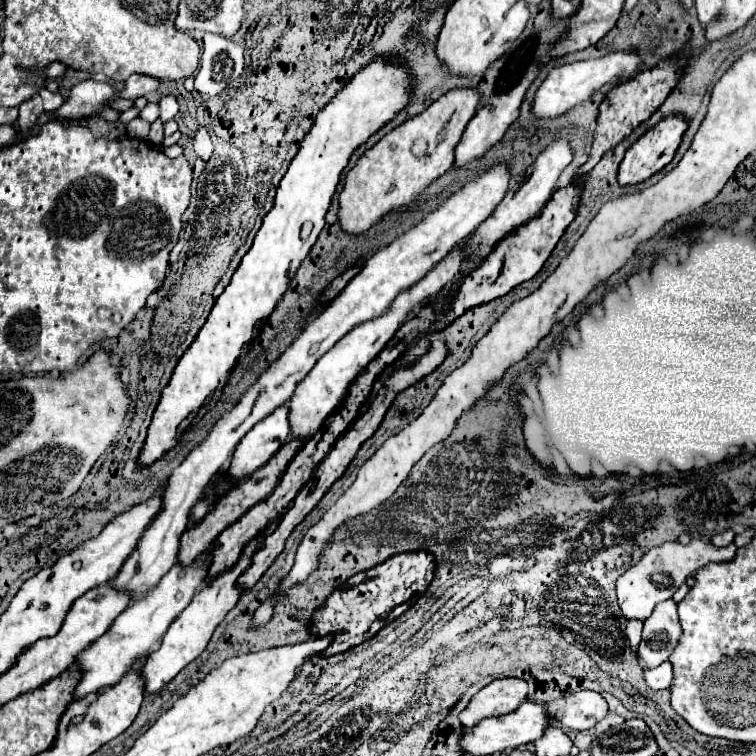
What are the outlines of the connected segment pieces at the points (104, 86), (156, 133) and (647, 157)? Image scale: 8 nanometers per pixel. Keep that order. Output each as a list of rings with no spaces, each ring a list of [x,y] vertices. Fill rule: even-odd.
[[[86,79],[76,83],[70,89],[70,97],[64,101],[64,105],[56,111],[52,111],[52,115],[64,117],[64,119],[86,119],[92,115],[102,115],[108,121],[116,122],[119,119],[120,112],[110,109],[104,105],[106,99],[116,97],[118,89],[114,89],[110,83],[106,81],[94,81],[94,79]]]
[[[156,119],[152,125],[150,125],[150,135],[148,139],[154,143],[154,145],[162,145],[164,141],[164,123],[160,119]]]
[[[668,117],[652,127],[644,137],[640,137],[620,163],[618,183],[642,183],[668,165],[680,145],[684,127],[688,127],[688,123],[682,117]]]

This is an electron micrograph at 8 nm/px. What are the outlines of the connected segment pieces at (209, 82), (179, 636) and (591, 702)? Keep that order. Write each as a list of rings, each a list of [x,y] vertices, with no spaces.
[[[206,33],[202,45],[200,69],[196,73],[196,91],[206,95],[218,95],[234,81],[244,67],[244,51],[234,41],[222,35]]]
[[[262,537],[250,541],[248,547],[244,547],[244,553],[238,559],[238,565],[234,565],[232,569],[228,569],[226,573],[222,573],[222,577],[216,577],[216,581],[212,581],[210,585],[206,585],[204,589],[200,589],[200,593],[196,593],[196,597],[192,597],[192,605],[188,605],[184,609],[184,613],[180,613],[180,617],[176,617],[176,621],[170,625],[168,633],[162,639],[162,645],[158,651],[150,653],[144,667],[142,667],[142,679],[144,679],[144,695],[152,695],[158,693],[166,683],[170,683],[188,663],[192,663],[210,643],[216,627],[222,623],[222,619],[226,617],[226,613],[236,605],[236,601],[240,599],[240,591],[236,589],[236,579],[240,577],[240,573],[250,565],[254,551],[262,545]]]
[[[580,691],[564,699],[564,705],[556,711],[556,719],[574,731],[588,731],[594,723],[608,715],[608,703],[600,693]]]

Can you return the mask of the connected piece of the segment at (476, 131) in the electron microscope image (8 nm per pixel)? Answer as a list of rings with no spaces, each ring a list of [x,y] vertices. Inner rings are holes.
[[[530,67],[516,87],[512,87],[512,89],[506,91],[506,93],[494,95],[494,97],[488,101],[488,105],[484,105],[484,107],[476,113],[476,117],[468,123],[468,127],[466,127],[466,131],[464,131],[462,139],[460,139],[460,143],[458,143],[456,149],[454,149],[454,157],[456,157],[454,169],[462,169],[462,167],[466,167],[466,165],[472,163],[472,161],[482,159],[494,145],[498,145],[498,143],[502,141],[504,133],[508,131],[508,127],[510,127],[510,125],[516,121],[516,117],[518,117],[518,107],[520,107],[520,103],[522,103],[522,97],[524,97],[524,93],[526,93],[528,85],[532,83],[532,79],[536,77],[536,73],[538,73],[538,69],[536,69],[536,67]]]

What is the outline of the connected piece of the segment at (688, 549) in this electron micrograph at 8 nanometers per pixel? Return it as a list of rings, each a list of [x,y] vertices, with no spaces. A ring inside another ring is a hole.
[[[692,539],[690,543],[664,543],[660,547],[650,549],[634,567],[630,567],[622,577],[616,581],[616,595],[618,595],[618,605],[620,611],[626,619],[640,619],[646,621],[652,613],[652,609],[660,603],[666,601],[674,595],[674,591],[686,581],[686,577],[694,571],[704,567],[706,563],[720,563],[728,561],[736,555],[736,545],[728,547],[714,547],[712,543],[704,543],[702,539]]]

